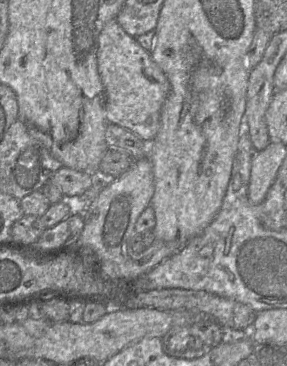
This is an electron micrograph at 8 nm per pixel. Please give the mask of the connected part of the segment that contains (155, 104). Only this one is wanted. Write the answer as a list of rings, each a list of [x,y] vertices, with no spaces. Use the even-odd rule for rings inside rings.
[[[109,21],[99,35],[97,67],[104,87],[109,124],[125,128],[151,143],[160,127],[160,112],[170,91],[169,81],[151,54],[127,34],[116,21]]]

